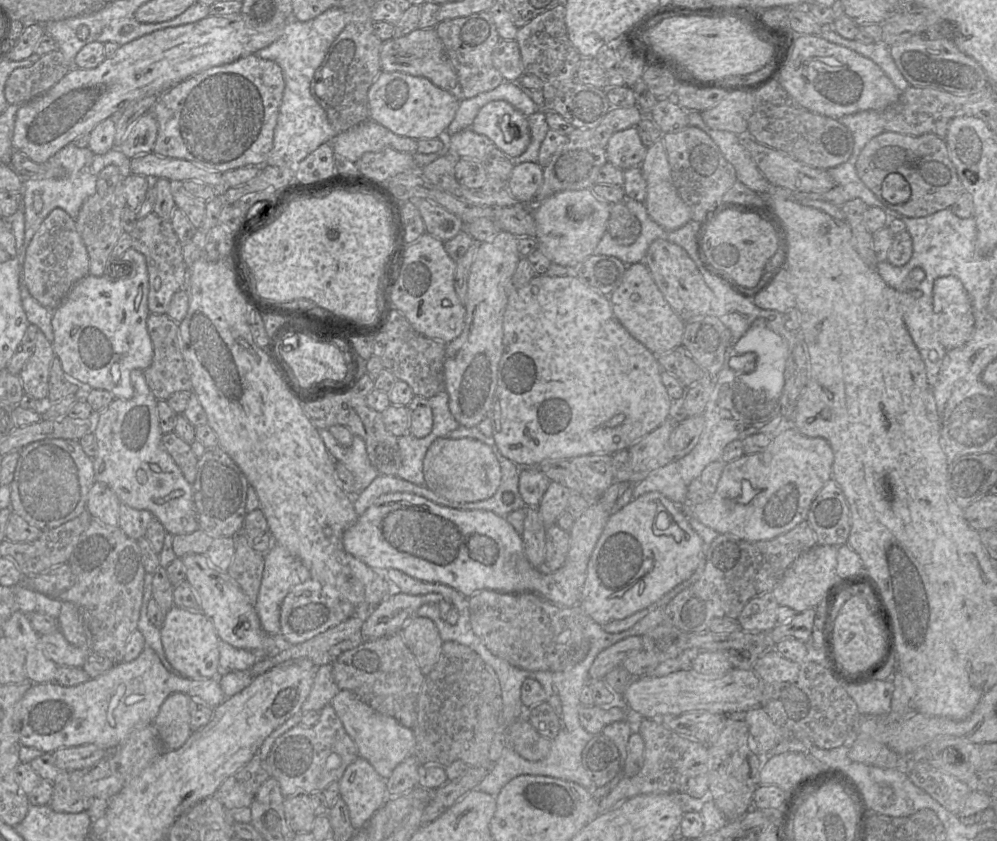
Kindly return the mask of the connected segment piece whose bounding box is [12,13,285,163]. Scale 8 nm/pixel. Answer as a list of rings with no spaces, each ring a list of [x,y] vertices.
[[[233,13],[223,16],[209,15],[196,22],[156,30],[149,34],[136,38],[126,44],[121,45],[112,56],[107,57],[102,63],[100,63],[95,68],[86,69],[73,67],[59,82],[57,82],[48,91],[20,106],[15,116],[15,124],[12,137],[12,145],[14,151],[23,153],[36,163],[45,163],[50,157],[56,154],[63,147],[70,144],[76,138],[85,134],[89,134],[100,122],[114,116],[125,103],[138,100],[149,95],[159,95],[161,93],[164,93],[172,86],[178,84],[179,82],[210,67],[228,64],[241,57],[256,54],[257,51],[266,48],[276,40],[278,40],[283,33],[284,27],[285,25],[282,28],[252,26],[252,22],[245,18],[242,14]]]

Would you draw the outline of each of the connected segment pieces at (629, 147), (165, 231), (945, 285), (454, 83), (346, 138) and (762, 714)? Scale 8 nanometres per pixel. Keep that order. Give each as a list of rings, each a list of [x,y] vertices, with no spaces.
[[[635,127],[614,133],[605,147],[607,161],[626,170],[639,167],[643,162],[647,147],[642,143]]]
[[[150,213],[137,221],[130,233],[131,248],[141,253],[147,264],[149,293],[147,305],[152,314],[165,314],[173,296],[184,288],[187,264],[183,256],[184,244],[179,240],[170,220]]]
[[[954,276],[937,278],[932,300],[939,342],[947,351],[965,345],[974,331],[975,318],[963,283]]]
[[[416,29],[408,35],[383,41],[380,50],[380,63],[382,71],[402,72],[424,77],[435,86],[451,93],[459,101],[465,99],[461,98],[456,71],[447,57],[443,43],[435,29]]]
[[[368,120],[338,133],[329,144],[335,156],[356,163],[363,154],[384,149],[414,154],[418,143],[415,139],[399,136],[386,127]]]
[[[761,705],[743,714],[750,737],[750,748],[757,755],[767,754],[774,746],[793,736],[777,724]]]

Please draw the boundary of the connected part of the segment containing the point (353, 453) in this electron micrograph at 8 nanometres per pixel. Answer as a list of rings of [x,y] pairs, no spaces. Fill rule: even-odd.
[[[327,429],[319,430],[319,433],[334,460],[344,464],[355,476],[357,480],[357,494],[379,475],[369,461],[365,442],[361,437],[354,436],[351,446],[344,448]]]

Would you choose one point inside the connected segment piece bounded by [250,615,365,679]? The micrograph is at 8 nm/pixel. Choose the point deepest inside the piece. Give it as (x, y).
(323, 649)

